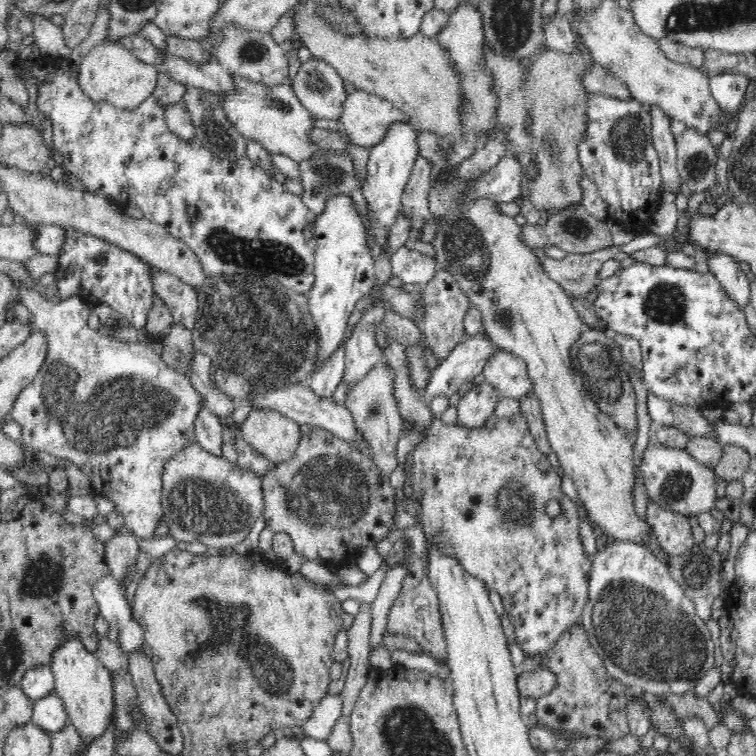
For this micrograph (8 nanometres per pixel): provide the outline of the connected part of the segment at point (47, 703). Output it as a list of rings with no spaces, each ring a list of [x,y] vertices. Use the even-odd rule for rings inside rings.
[[[54,692],[39,698],[33,704],[33,717],[31,722],[42,727],[46,733],[54,734],[68,721],[64,701]]]

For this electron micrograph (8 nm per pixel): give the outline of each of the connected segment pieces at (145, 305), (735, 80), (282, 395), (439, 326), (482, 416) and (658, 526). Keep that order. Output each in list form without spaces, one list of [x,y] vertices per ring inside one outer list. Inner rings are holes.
[[[72,229],[65,230],[65,242],[58,257],[59,263],[54,274],[59,290],[57,296],[61,301],[78,296],[91,306],[106,304],[125,316],[134,329],[142,332],[156,296],[152,281],[154,266],[150,262],[100,237]]]
[[[722,71],[709,77],[714,100],[726,114],[736,113],[750,96],[753,83],[747,76],[735,71]]]
[[[307,383],[288,384],[278,387],[276,390],[268,390],[262,394],[254,394],[254,408],[270,408],[269,412],[278,412],[294,422],[301,424],[311,424],[313,427],[320,427],[324,430],[332,431],[340,440],[346,440],[352,448],[358,449],[362,454],[370,456],[369,447],[362,437],[362,433],[356,431],[356,423],[352,413],[339,405],[333,398],[320,398],[309,388]],[[353,442],[356,444],[353,444]]]
[[[439,270],[439,272],[436,272],[427,281],[422,295],[425,308],[422,330],[425,335],[425,342],[429,345],[430,353],[439,365],[468,336],[466,329],[464,329],[464,320],[468,307],[472,304],[459,287],[459,283],[452,276],[452,273],[448,271]]]
[[[487,381],[473,387],[457,404],[457,423],[466,427],[480,427],[493,416],[500,392]]]
[[[651,497],[646,506],[646,521],[651,525],[652,536],[655,536],[656,544],[670,559],[680,556],[694,545],[688,517],[656,503]]]

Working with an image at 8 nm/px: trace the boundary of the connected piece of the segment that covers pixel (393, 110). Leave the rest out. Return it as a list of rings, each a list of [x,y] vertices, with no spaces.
[[[356,90],[347,93],[340,123],[352,137],[352,142],[366,149],[386,138],[395,123],[407,125],[411,116],[381,96]]]

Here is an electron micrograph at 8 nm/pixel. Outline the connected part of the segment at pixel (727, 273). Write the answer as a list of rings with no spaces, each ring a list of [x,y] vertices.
[[[707,250],[705,254],[707,254],[705,260],[709,271],[716,275],[736,306],[744,311],[746,304],[750,302],[750,281],[746,273],[740,269],[739,262],[730,254],[724,254],[723,251]]]

